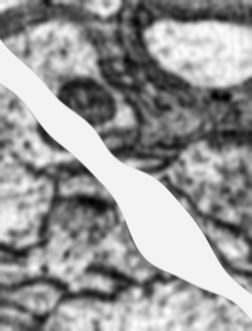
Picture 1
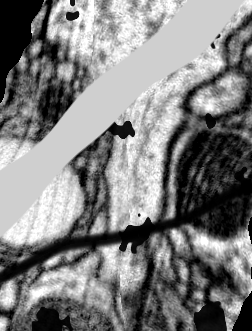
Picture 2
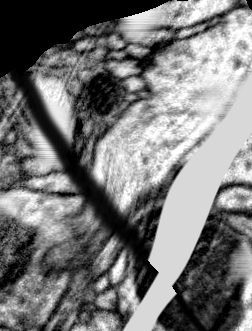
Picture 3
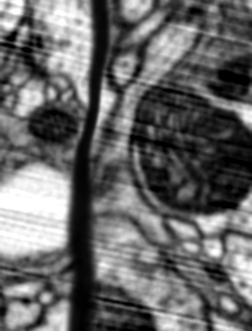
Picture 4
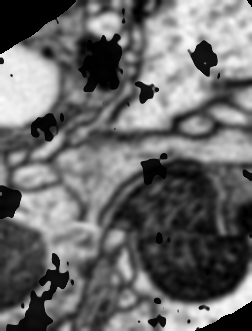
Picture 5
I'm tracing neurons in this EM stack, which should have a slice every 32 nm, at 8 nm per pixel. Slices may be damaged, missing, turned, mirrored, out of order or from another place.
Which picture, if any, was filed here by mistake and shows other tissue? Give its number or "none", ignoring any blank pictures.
1

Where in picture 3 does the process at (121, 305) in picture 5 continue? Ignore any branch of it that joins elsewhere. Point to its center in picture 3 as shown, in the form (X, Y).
(107, 301)

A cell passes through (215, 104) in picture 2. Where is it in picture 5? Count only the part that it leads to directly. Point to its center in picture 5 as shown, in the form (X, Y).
(197, 125)

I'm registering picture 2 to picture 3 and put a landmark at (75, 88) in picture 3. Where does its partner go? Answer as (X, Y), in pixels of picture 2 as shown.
(28, 131)

